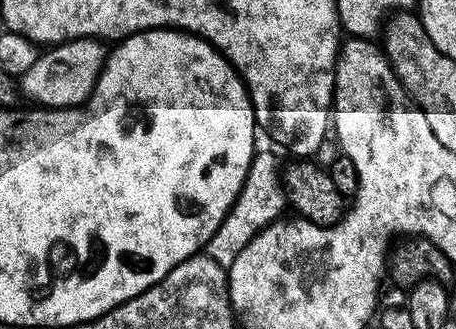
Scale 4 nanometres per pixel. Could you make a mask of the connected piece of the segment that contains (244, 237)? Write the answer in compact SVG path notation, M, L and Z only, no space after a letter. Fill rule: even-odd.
M260 150L251 161L249 173L246 175L246 181L242 185L237 201L231 206L225 221L210 238L205 253L224 269L230 267L236 260L237 254L257 232L263 231L273 222L278 222L284 216L286 209L286 191L282 184L281 169L277 167L277 161L271 152Z

